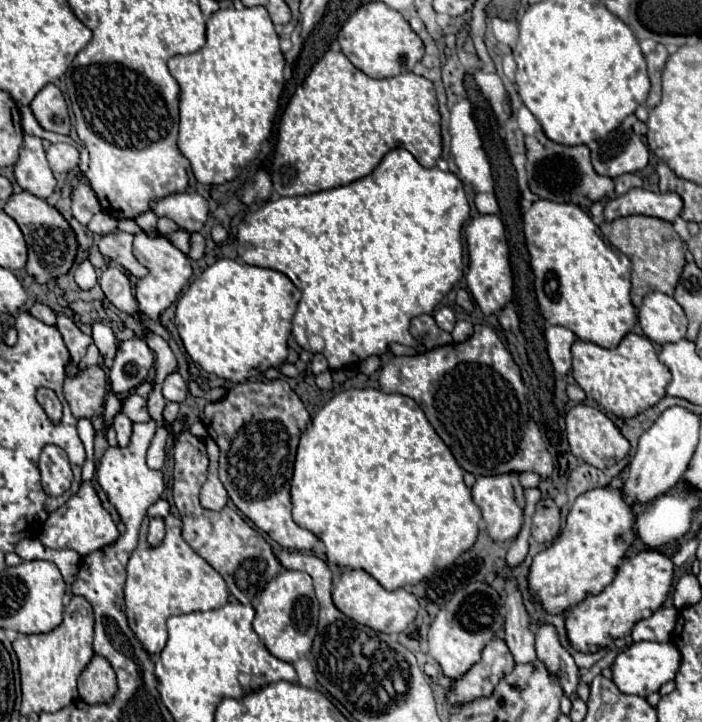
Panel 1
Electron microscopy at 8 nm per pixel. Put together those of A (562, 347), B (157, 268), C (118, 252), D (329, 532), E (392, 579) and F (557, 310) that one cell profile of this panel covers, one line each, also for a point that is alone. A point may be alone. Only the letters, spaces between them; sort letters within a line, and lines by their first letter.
A
B
C
D E
F

